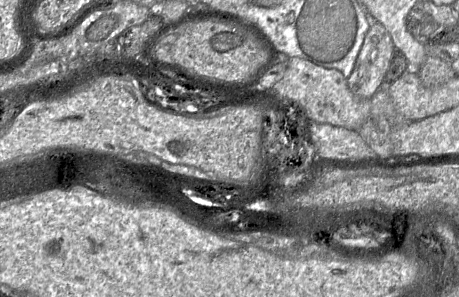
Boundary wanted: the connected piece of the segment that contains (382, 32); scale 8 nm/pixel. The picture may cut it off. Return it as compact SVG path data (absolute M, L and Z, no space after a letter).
M372 21L354 69L347 78L350 91L358 98L370 99L384 82L396 51L386 28L381 23Z

